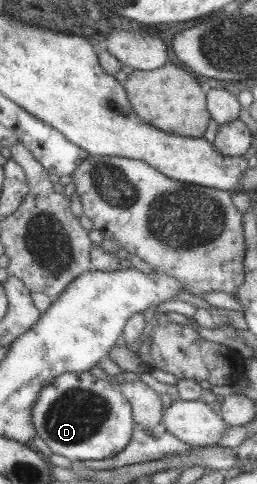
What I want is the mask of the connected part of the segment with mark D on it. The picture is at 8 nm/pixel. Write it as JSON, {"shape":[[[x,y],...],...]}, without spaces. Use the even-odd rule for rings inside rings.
{"shape":[[[91,371],[67,372],[45,386],[34,405],[34,424],[39,439],[43,439],[52,453],[69,460],[100,460],[117,456],[131,440],[137,425],[134,423],[134,407],[122,390],[105,379],[98,379]]]}

